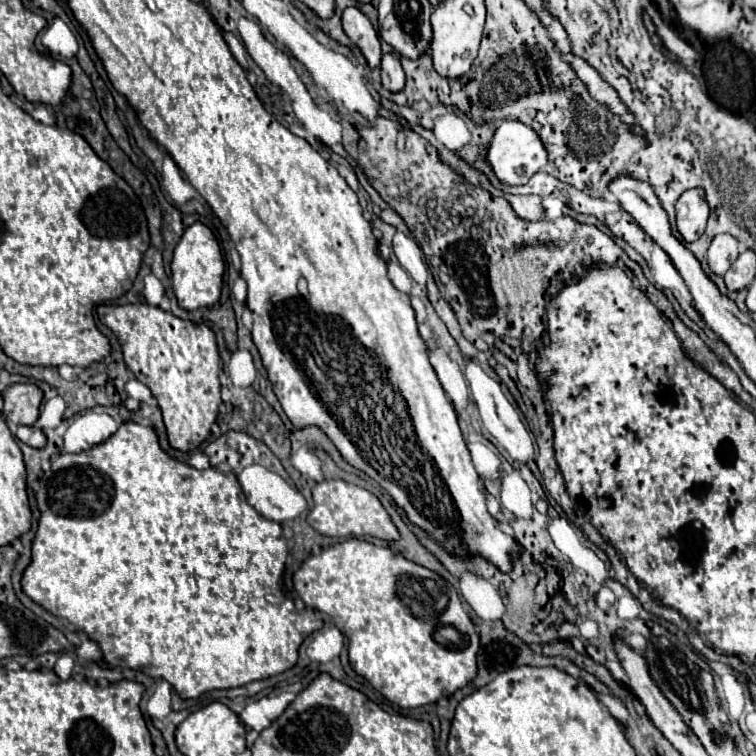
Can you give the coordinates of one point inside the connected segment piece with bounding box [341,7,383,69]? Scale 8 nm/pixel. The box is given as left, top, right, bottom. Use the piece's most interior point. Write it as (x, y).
(357, 27)

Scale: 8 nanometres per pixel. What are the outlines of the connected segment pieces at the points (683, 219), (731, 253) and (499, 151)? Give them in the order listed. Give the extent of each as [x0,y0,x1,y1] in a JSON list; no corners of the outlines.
[[675,189,709,243],[707,235,739,275],[487,121,547,185]]

